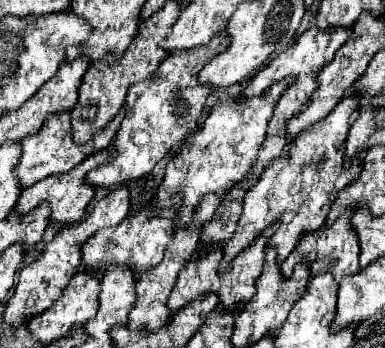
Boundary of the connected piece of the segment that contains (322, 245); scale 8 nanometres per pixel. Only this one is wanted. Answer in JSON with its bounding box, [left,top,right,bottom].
[295,209,359,285]

